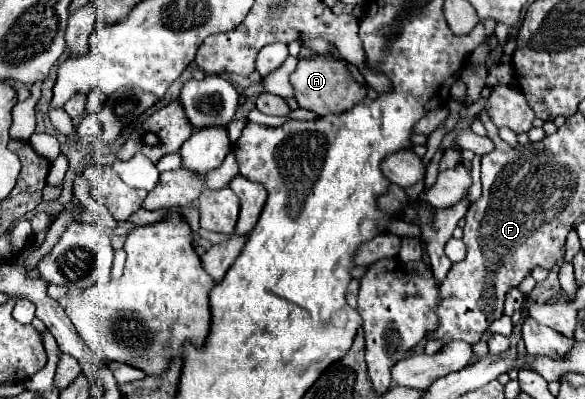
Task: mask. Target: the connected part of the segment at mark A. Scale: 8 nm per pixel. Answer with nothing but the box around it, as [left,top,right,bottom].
[290,55,366,117]

